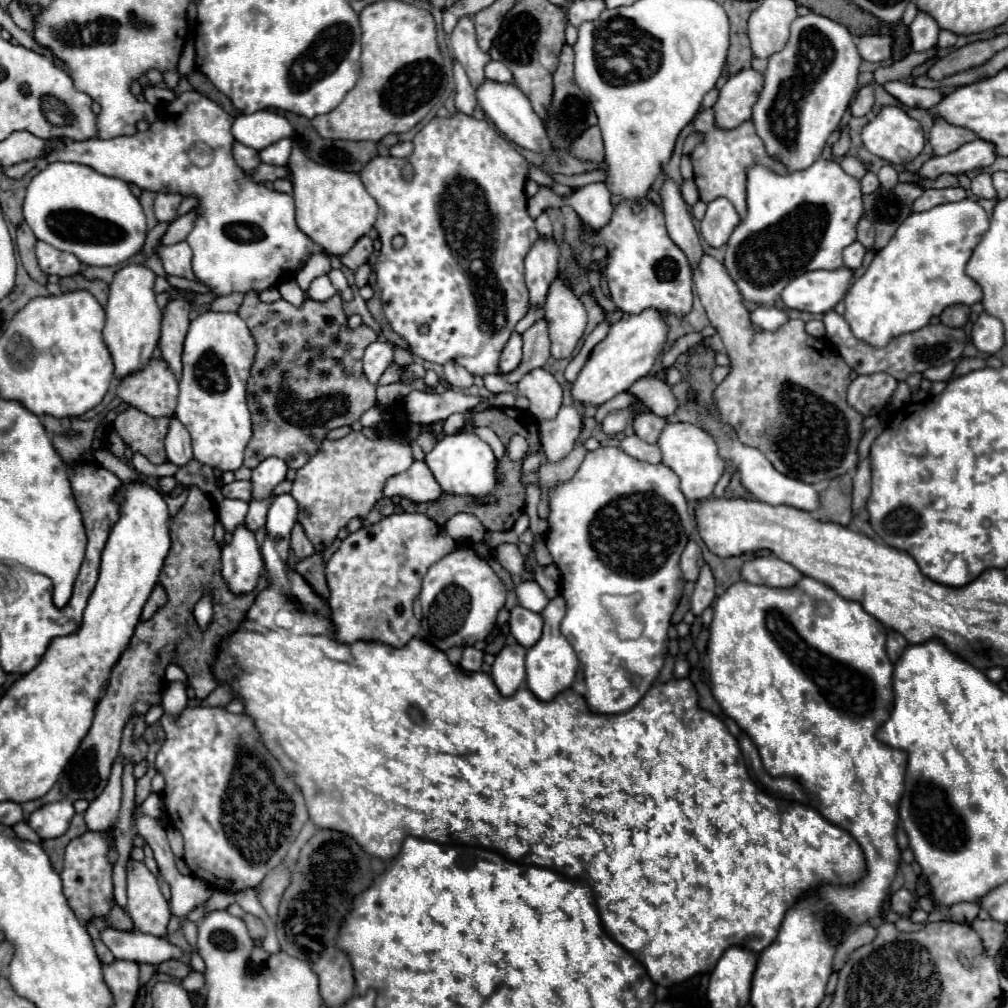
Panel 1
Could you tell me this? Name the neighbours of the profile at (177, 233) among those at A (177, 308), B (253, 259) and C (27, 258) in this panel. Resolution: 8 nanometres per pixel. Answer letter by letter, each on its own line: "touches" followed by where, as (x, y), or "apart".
A: apart
B: touches (193, 225)
C: apart

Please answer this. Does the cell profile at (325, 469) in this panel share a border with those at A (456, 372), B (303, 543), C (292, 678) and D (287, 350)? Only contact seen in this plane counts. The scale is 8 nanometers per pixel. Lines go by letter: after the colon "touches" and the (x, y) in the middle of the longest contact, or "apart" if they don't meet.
A: apart
B: touches (307, 535)
C: touches (297, 506)
D: touches (313, 454)

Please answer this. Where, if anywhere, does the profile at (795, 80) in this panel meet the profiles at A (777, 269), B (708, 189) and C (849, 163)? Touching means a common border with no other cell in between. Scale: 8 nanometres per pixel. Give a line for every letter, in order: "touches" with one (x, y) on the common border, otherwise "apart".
A: touches (806, 167)
B: touches (765, 146)
C: apart

